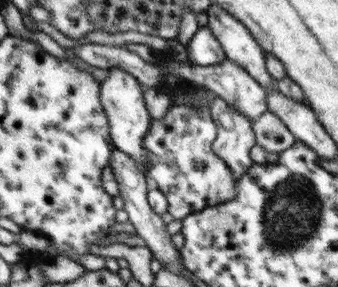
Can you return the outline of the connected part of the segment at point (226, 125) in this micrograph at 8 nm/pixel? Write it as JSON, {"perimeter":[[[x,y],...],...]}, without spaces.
{"perimeter":[[[218,97],[210,104],[210,113],[217,125],[212,148],[238,179],[254,164],[250,158],[250,152],[256,145],[252,121]]]}

